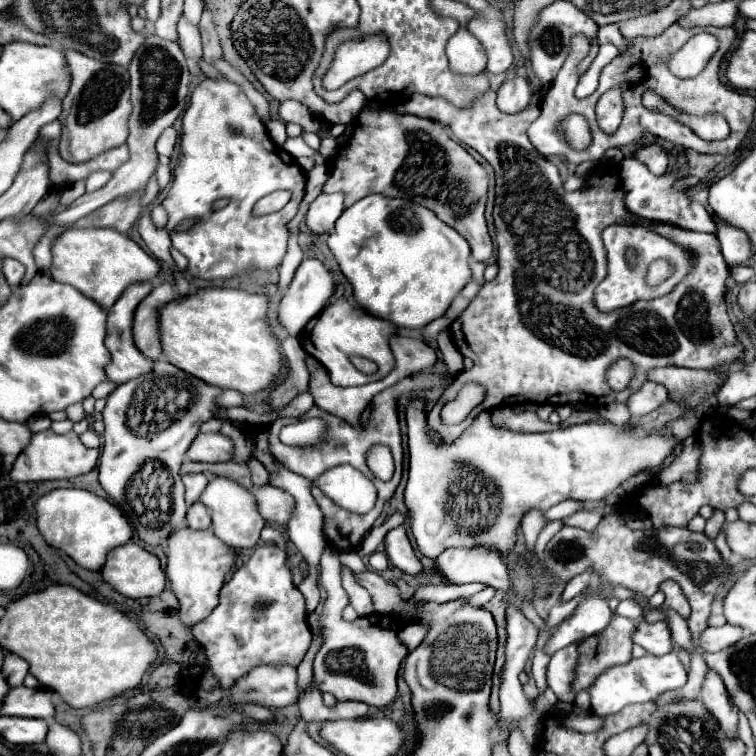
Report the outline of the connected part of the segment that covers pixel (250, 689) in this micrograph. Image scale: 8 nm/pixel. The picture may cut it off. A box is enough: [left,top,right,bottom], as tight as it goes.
[231,666,299,708]

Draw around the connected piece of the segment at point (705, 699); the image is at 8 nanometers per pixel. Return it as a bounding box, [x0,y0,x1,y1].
[701,670,739,740]

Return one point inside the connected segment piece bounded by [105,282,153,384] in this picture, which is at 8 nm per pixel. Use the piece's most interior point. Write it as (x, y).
(128, 363)

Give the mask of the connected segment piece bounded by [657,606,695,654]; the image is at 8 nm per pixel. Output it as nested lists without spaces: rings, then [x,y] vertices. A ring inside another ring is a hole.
[[[661,606],[661,608],[657,608],[657,610],[661,610],[661,612],[665,614],[665,622],[667,622],[667,626],[671,628],[671,638],[673,638],[673,648],[675,648],[675,652],[677,652],[679,648],[687,648],[687,652],[693,654],[695,648],[693,648],[693,642],[691,642],[691,632],[689,632],[689,628],[687,628],[687,622],[685,622],[677,612],[671,612],[667,606]]]

